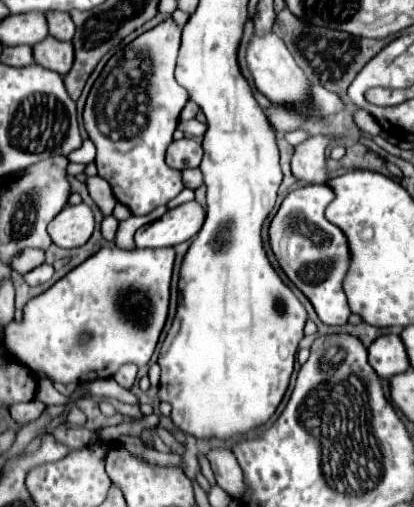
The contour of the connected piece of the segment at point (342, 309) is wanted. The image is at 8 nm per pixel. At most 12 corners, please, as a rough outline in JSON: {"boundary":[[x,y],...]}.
{"boundary":[[334,191],[288,193],[270,245],[326,325],[352,311],[350,247],[324,217]]}

